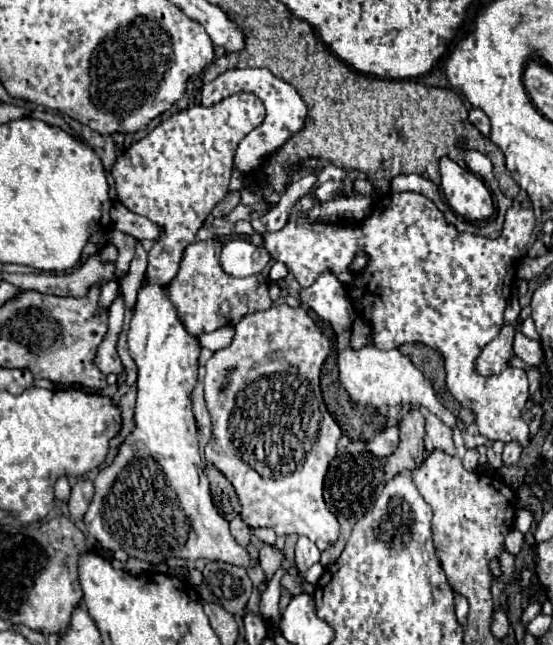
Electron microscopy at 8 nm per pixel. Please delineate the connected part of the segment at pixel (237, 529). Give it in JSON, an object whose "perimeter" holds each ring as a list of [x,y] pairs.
{"perimeter":[[[235,516],[229,524],[231,524],[231,534],[233,534],[235,542],[241,544],[241,546],[249,546],[251,532],[249,532],[249,526],[241,520],[241,516]]]}

